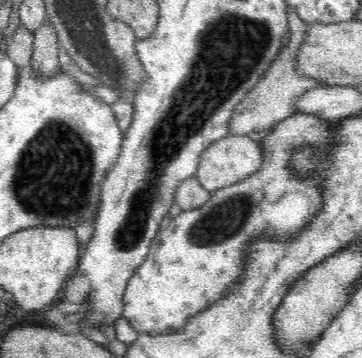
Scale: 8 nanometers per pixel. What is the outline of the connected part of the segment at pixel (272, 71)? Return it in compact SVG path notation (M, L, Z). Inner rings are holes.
M290 6L288 28L290 32L288 46L277 54L274 62L262 75L258 84L255 84L254 88L246 93L242 102L235 106L233 117L229 122L230 135L248 136L248 134L252 134L252 132L269 132L273 126L282 119L290 118L290 116L295 115L294 112L296 112L296 109L294 109L292 104L294 104L294 100L296 100L300 94L325 86L324 83L306 77L306 75L296 69L296 64L298 64L298 50L300 50L300 46L302 46L302 42L304 42L304 38L306 38L306 34L308 34L308 25L306 25L298 14L290 9Z

